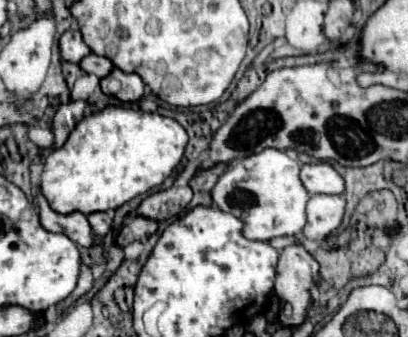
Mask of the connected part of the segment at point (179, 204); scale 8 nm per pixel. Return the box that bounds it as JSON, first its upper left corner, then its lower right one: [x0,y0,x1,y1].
[136,185,192,221]

